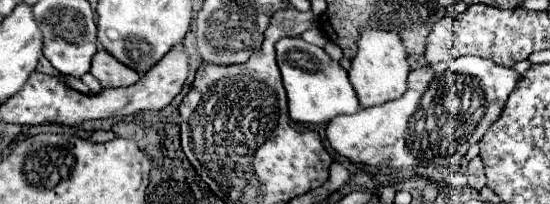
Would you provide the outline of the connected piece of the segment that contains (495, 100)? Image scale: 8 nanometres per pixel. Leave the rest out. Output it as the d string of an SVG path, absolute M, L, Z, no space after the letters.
M478 57L476 59L476 79L480 81L482 91L484 91L486 113L484 113L482 121L478 123L474 135L472 135L472 143L478 143L480 137L484 135L484 131L500 117L508 95L516 89L522 75L516 73L514 69L500 67L488 59Z

